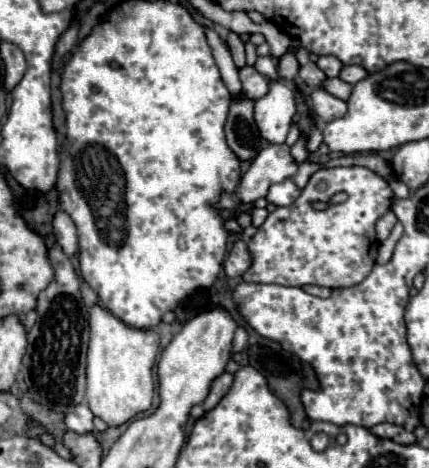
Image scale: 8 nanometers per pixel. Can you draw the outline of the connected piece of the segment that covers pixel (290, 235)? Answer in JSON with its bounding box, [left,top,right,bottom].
[243,167,393,289]

